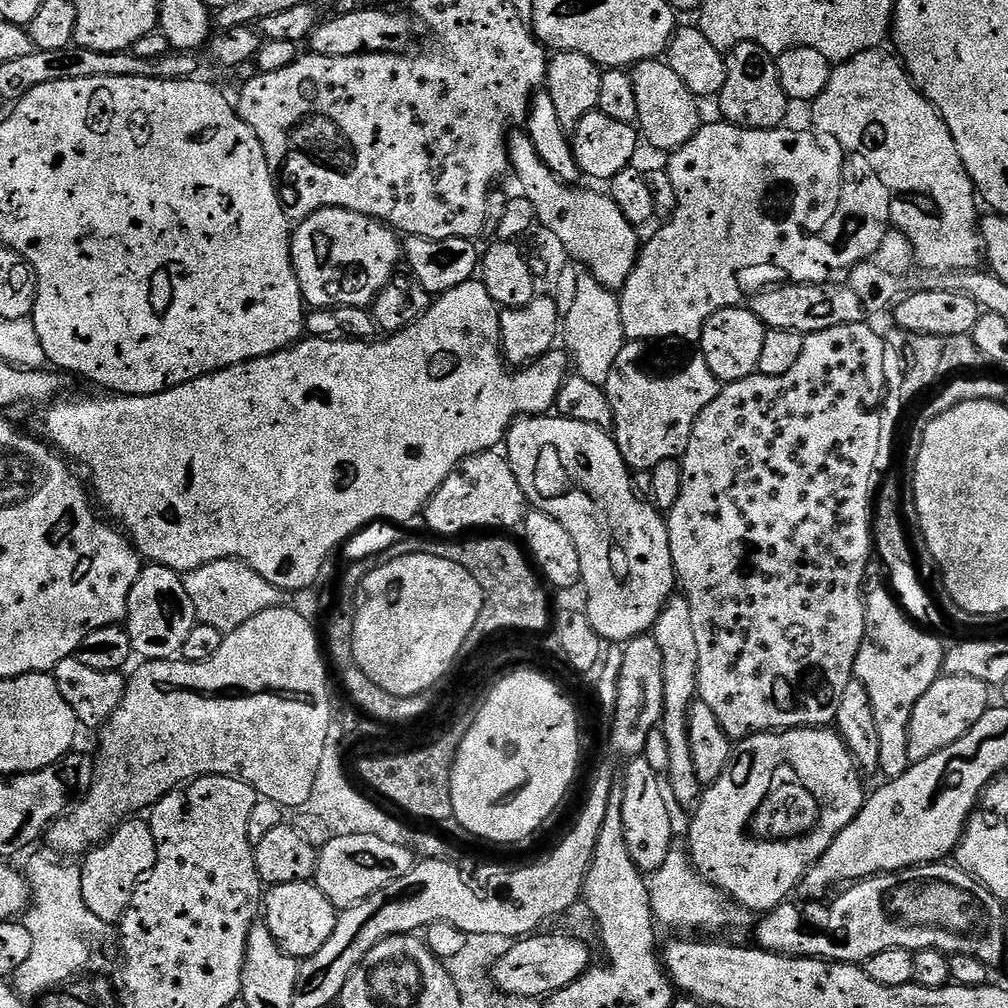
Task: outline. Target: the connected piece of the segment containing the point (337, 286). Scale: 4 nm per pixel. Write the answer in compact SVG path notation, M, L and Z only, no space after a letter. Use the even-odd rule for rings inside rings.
M323 208L295 225L292 233L292 265L302 286L304 303L309 309L354 306L368 308L376 296L397 275L396 263L402 260L402 240L393 229L373 216L363 216L345 208Z

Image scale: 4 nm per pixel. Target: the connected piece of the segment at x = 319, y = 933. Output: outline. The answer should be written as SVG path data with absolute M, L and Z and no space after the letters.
M303 880L273 884L264 893L263 923L272 931L278 946L282 946L282 950L294 957L297 962L306 961L314 954L318 954L318 950L322 950L322 946L330 942L337 919L338 910L315 883Z

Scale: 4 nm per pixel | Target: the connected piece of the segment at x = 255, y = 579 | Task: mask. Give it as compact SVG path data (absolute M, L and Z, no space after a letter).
M241 560L210 562L198 570L183 573L183 578L186 594L190 594L190 602L194 602L196 607L197 621L214 626L214 630L225 634L238 630L238 626L250 622L250 618L266 610L281 607L286 600L281 588L266 582L266 578L262 578Z

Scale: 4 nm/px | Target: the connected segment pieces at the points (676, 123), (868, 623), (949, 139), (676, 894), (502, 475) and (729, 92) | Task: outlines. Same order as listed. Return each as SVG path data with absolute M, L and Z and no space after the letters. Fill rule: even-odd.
M663 59L644 60L631 69L630 75L634 82L638 97L639 131L663 154L671 154L681 148L700 129L702 117L697 97L674 74L674 70ZM644 131L644 132L643 132Z
M869 587L866 592L864 606L864 641L858 650L856 659L855 679L866 686L866 694L870 694L870 706L874 706L874 722L878 722L878 746L882 749L878 753L880 772L888 780L906 774L906 770L913 765L910 758L910 720L914 714L914 706L934 682L939 680L944 666L945 645L935 640L931 631L917 626L900 607L895 595L887 587Z
M871 48L835 65L830 82L826 82L826 90L810 104L815 131L833 136L837 140L833 141L848 155L843 207L852 208L853 214L864 216L860 218L865 221L893 224L905 236L901 237L910 245L915 263L920 263L921 269L938 273L979 269L982 264L982 212L976 209L976 186L940 111L913 84L903 63L893 53L892 57L884 51Z
M677 837L673 841L666 861L648 880L651 894L653 917L661 924L668 926L688 926L690 928L744 928L751 925L751 917L747 909L741 907L731 897L725 895L720 888L710 881L691 863L688 852L688 841L685 837Z
M489 450L468 456L454 471L438 486L438 490L428 500L422 513L422 520L428 523L429 533L440 538L456 538L463 528L484 528L480 530L504 530L500 528L519 529L526 515L526 501L522 486L518 486L518 478L514 478L514 470L510 466L507 455L499 451Z
M740 44L727 53L728 77L722 86L718 103L720 112L729 124L740 128L778 128L785 123L790 101L782 90L776 60L757 44Z

